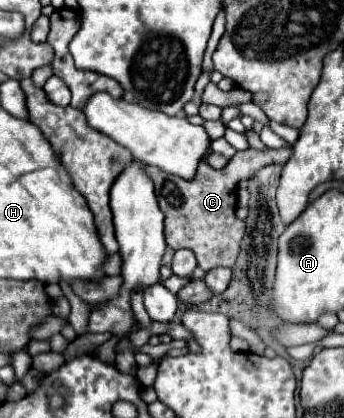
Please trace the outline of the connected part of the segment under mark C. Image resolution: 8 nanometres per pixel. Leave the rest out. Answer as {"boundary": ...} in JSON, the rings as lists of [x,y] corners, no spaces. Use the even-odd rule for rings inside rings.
{"boundary":[[[248,149],[248,151],[236,153],[236,155],[228,161],[228,165],[226,165],[224,169],[214,169],[214,167],[210,167],[206,161],[202,161],[200,167],[198,167],[196,177],[190,179],[190,181],[184,181],[184,179],[180,179],[180,177],[176,177],[176,175],[168,175],[168,173],[164,173],[164,171],[158,169],[158,167],[146,167],[146,171],[148,171],[148,175],[152,177],[154,187],[156,187],[158,205],[160,205],[162,213],[166,215],[166,219],[164,219],[166,245],[172,247],[172,249],[184,249],[184,247],[186,247],[186,249],[194,251],[196,261],[198,261],[198,267],[204,269],[204,271],[208,271],[206,277],[204,277],[206,283],[204,283],[202,279],[190,279],[188,287],[184,287],[184,289],[178,291],[178,299],[182,299],[182,301],[188,303],[188,305],[198,305],[198,303],[208,301],[214,293],[218,295],[218,293],[222,293],[222,291],[228,287],[230,277],[232,277],[232,271],[226,269],[226,267],[232,267],[232,265],[236,263],[236,257],[238,257],[240,245],[242,245],[242,237],[246,235],[246,223],[236,217],[236,189],[238,189],[238,183],[244,181],[244,179],[252,179],[252,177],[254,177],[262,167],[266,167],[266,165],[272,165],[272,163],[284,165],[284,163],[290,159],[290,155],[292,155],[290,149],[272,149],[272,151]]]}

